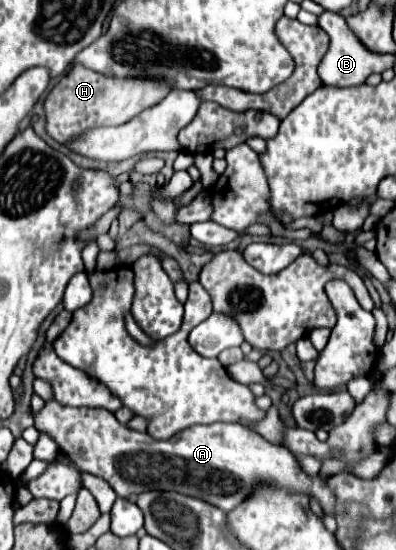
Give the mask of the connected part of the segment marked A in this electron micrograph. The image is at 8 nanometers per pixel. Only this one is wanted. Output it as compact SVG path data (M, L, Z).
M45 401L39 413L33 413L37 431L49 435L69 463L81 473L105 479L119 497L141 495L145 491L175 491L197 497L223 511L239 505L261 481L273 481L295 493L307 493L319 501L323 511L335 511L335 497L321 477L309 477L297 459L285 447L277 447L239 423L193 425L171 439L157 441L121 425L107 409L65 407L57 401Z

